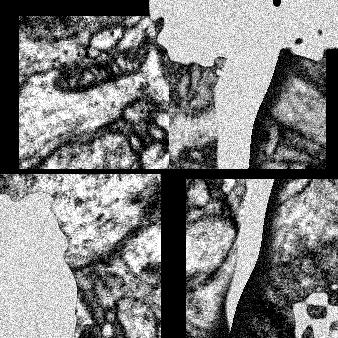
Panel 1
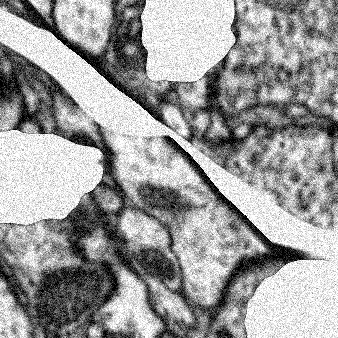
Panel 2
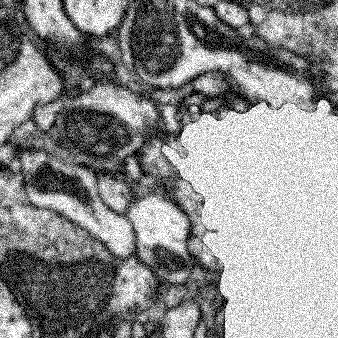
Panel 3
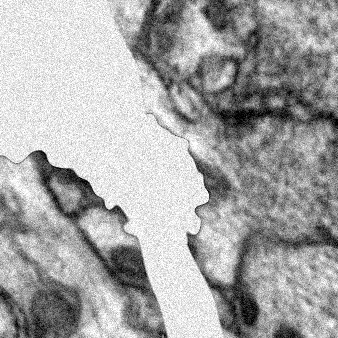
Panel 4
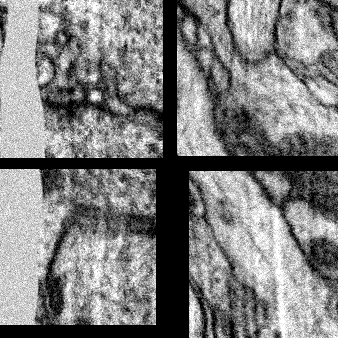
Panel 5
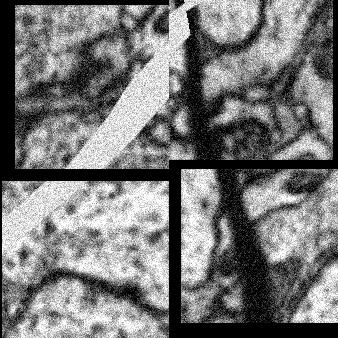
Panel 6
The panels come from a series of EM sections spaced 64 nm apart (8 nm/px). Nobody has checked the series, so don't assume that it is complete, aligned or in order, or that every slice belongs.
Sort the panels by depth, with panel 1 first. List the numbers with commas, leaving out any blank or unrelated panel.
1, 3, 6, 2, 4, 5

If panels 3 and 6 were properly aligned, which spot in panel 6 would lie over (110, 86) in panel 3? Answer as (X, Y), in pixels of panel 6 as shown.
(212, 93)

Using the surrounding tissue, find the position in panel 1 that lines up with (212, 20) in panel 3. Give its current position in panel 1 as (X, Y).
(131, 45)

